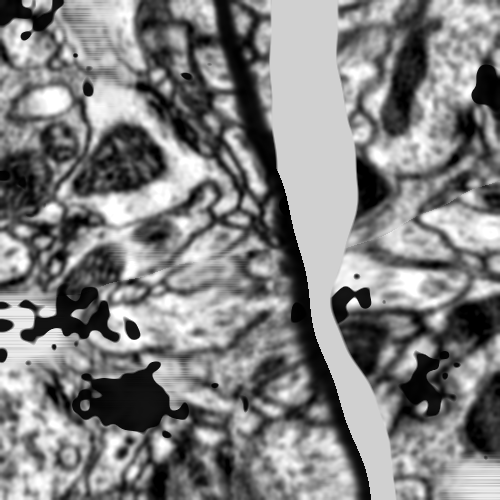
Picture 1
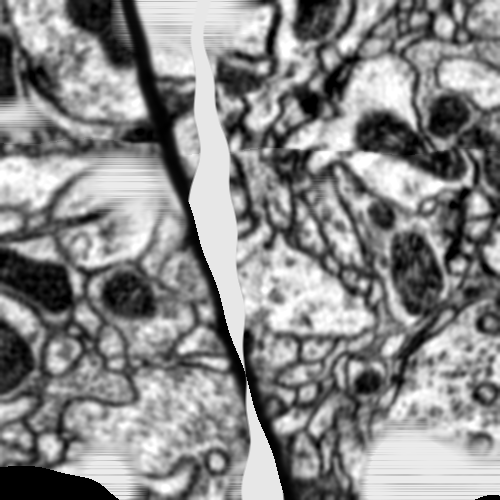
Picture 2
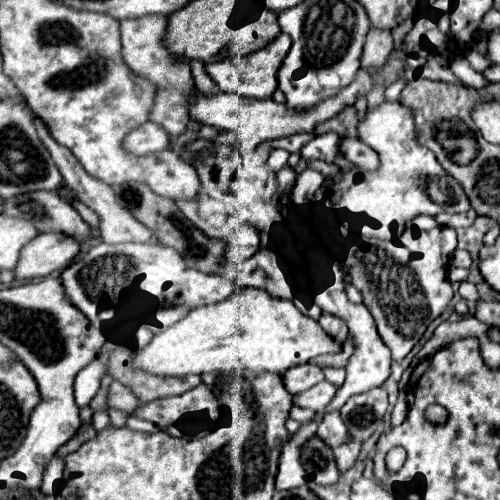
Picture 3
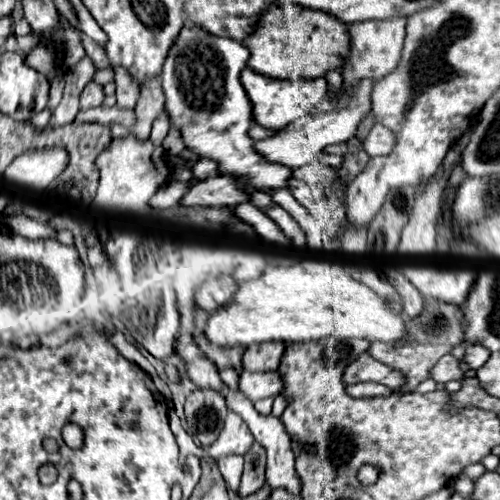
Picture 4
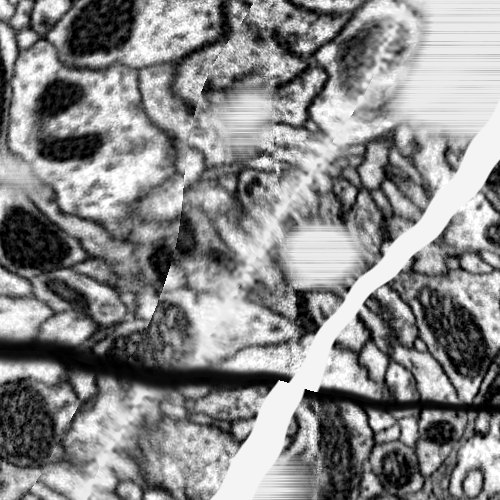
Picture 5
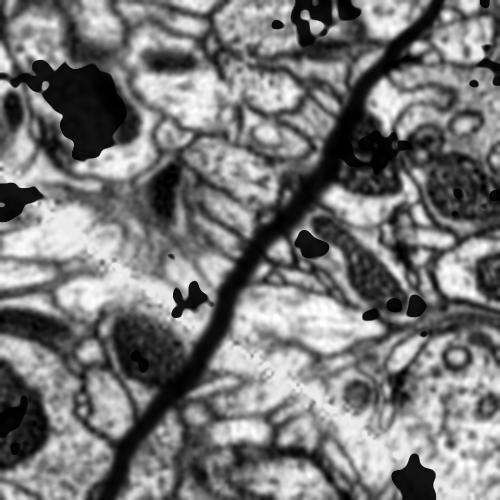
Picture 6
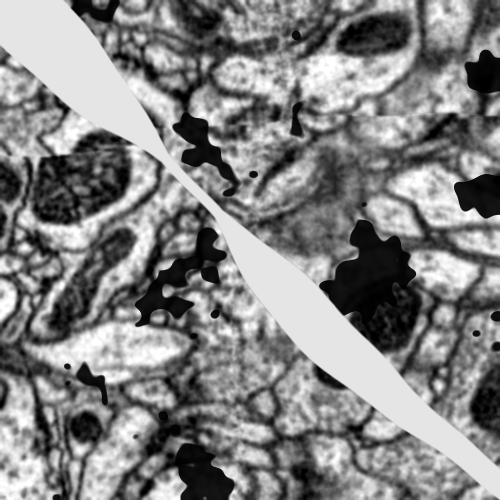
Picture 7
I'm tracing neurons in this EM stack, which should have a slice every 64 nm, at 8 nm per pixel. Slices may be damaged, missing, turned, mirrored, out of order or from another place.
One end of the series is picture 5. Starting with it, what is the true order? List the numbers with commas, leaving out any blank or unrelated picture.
5, 3, 4, 2, 1, 6, 7

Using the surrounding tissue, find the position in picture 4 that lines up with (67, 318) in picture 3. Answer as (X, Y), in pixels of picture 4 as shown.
(480, 292)

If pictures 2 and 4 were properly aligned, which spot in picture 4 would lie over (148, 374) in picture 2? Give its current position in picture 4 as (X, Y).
(420, 398)

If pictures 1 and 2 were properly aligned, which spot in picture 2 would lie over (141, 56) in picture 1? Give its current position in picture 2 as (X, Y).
(343, 33)

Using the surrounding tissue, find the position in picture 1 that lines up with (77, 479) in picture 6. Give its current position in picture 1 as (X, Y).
(435, 475)

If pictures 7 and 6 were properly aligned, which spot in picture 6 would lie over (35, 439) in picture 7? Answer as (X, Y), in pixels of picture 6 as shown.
(409, 400)

